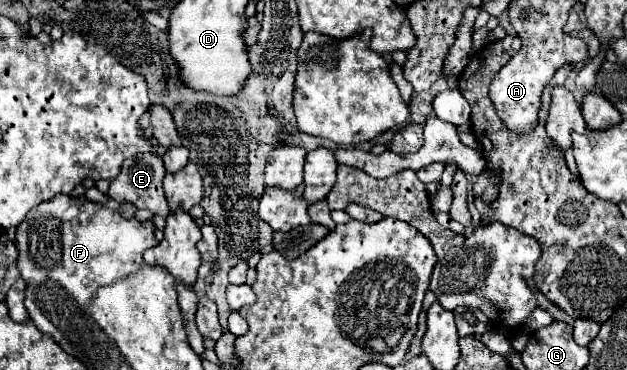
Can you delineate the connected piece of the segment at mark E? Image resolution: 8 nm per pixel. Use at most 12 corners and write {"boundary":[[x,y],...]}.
{"boundary":[[160,153],[124,161],[106,195],[166,217]]}

